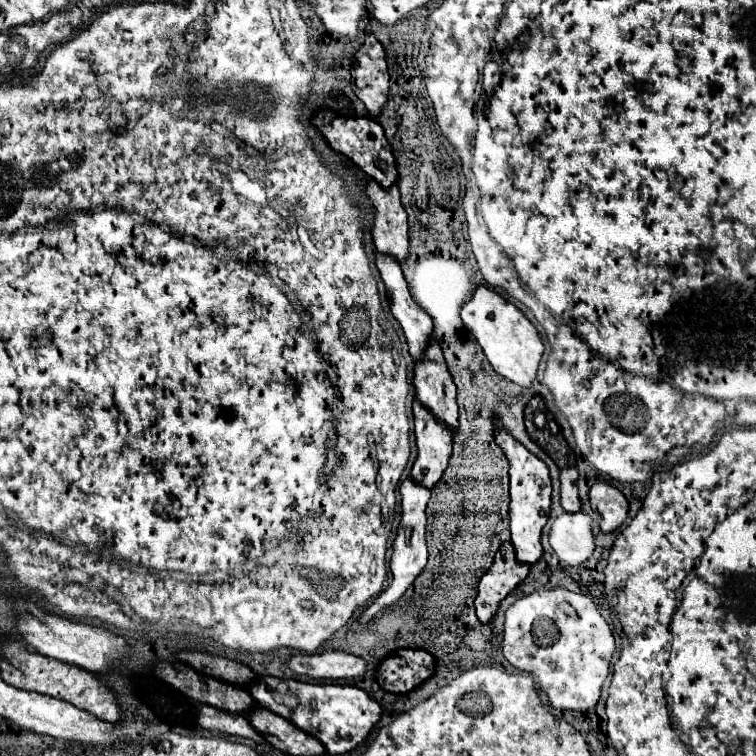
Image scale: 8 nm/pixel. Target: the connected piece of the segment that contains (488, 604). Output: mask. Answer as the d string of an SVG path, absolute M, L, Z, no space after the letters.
M506 542L496 558L494 564L490 566L490 570L480 578L478 584L478 596L474 600L476 604L476 616L482 624L488 624L494 620L496 610L500 606L500 602L518 588L518 584L528 576L530 566L516 562L512 544Z

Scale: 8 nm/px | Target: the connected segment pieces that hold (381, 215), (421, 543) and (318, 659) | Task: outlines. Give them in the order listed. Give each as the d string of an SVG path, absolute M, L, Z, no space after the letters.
M370 182L366 194L376 210L372 226L376 250L404 264L410 256L410 238L408 238L408 214L402 208L398 188L392 186L384 190L380 184Z
M406 478L402 482L402 486L400 486L400 494L402 494L402 524L398 528L398 534L396 534L396 540L394 540L394 552L392 552L392 558L390 558L392 582L366 608L366 612L362 614L362 620L364 622L368 620L368 616L376 614L380 608L386 608L386 606L394 604L406 592L406 588L420 576L420 572L424 570L426 560L428 560L428 548L426 548L424 532L426 532L426 504L430 500L430 490L428 488L422 488L422 486L416 486L410 478Z
M322 652L322 654L298 654L288 660L288 666L300 674L310 678L324 680L344 680L344 678L360 678L366 672L366 660L348 652Z

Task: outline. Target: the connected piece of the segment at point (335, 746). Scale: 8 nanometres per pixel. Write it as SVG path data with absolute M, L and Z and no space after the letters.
M260 678L260 682L256 682L256 686L248 686L248 692L252 694L252 698L256 698L256 702L260 702L260 706L290 720L294 726L298 726L300 730L306 730L306 734L320 740L324 744L324 748L328 750L328 754L346 754L346 752L354 750L356 746L360 746L366 740L370 730L382 718L382 706L356 686L308 684L308 682L300 682L300 680L282 680L282 682L286 682L288 692L292 692L298 698L298 706L288 708L274 700L274 690L276 690L278 682L280 682L278 678Z

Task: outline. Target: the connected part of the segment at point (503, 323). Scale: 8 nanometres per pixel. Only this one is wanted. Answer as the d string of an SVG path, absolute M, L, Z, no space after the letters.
M480 284L474 290L472 298L462 306L462 322L464 322L464 326L468 326L468 330L472 330L474 338L482 346L488 362L500 376L504 376L510 382L520 384L524 388L532 386L544 346L542 346L542 340L540 340L536 328L514 304L504 300L500 294L492 292L488 286Z

